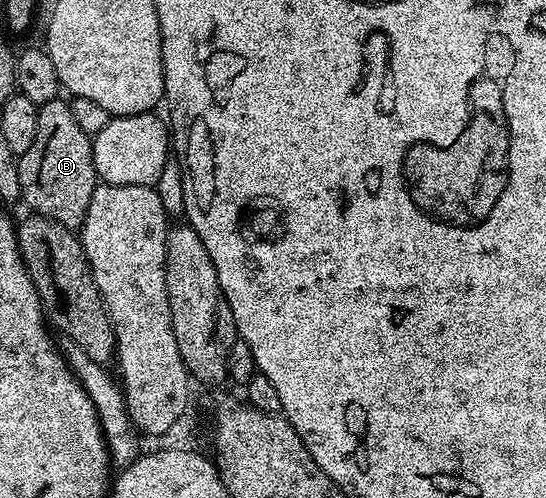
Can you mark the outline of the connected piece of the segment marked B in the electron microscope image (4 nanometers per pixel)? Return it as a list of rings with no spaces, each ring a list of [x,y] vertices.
[[[57,98],[41,104],[36,113],[38,130],[34,142],[30,150],[18,156],[20,200],[28,203],[32,207],[29,209],[37,216],[45,216],[73,230],[79,229],[98,183],[92,157],[92,137],[78,126],[67,99]]]

